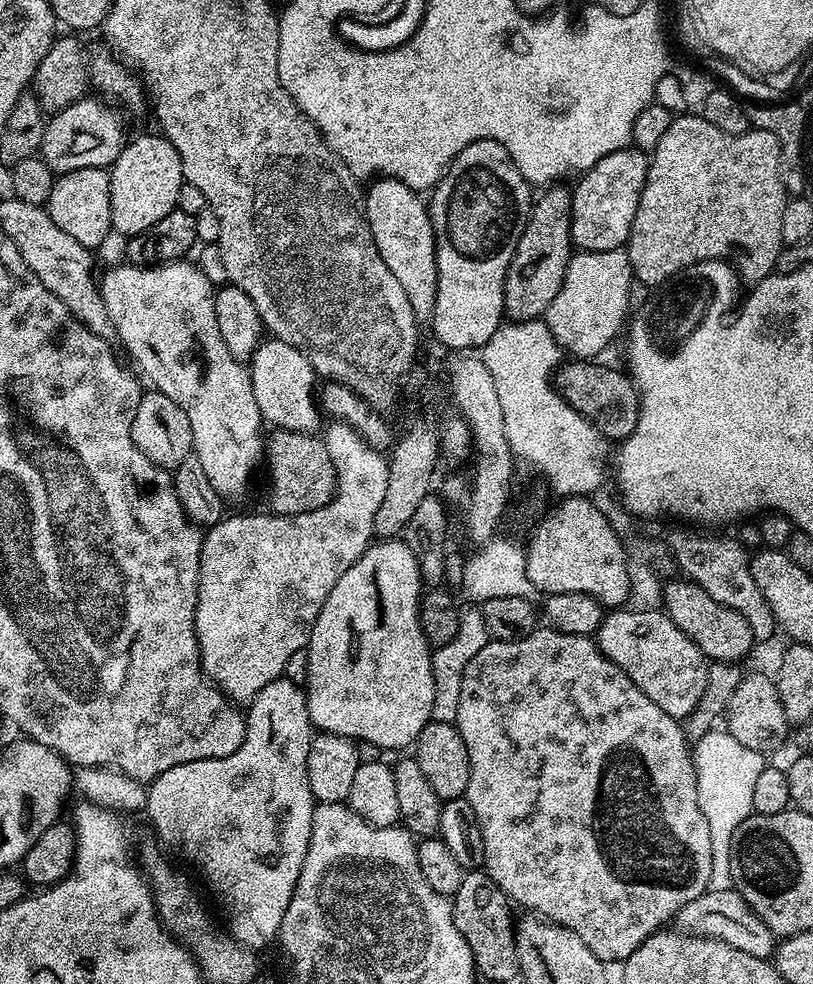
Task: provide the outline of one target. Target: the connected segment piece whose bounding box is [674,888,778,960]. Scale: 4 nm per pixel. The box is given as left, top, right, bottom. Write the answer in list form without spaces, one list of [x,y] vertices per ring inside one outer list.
[[[732,888],[709,890],[694,898],[694,902],[686,902],[686,906],[676,912],[674,924],[690,936],[709,936],[763,960],[768,960],[778,947],[777,937],[773,936],[766,922],[762,922],[756,911]]]

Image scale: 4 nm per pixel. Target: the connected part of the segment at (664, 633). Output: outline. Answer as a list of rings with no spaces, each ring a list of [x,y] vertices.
[[[624,610],[609,611],[605,615],[604,621],[600,623],[600,628],[594,633],[600,653],[610,662],[618,665],[632,679],[634,686],[638,686],[638,690],[642,690],[642,694],[646,694],[646,698],[650,698],[650,702],[662,706],[662,710],[666,710],[666,714],[677,718],[689,716],[694,710],[694,706],[698,706],[698,702],[706,690],[708,664],[705,656],[700,653],[696,643],[690,638],[686,638],[686,634],[682,634],[682,630],[678,630],[678,626],[674,626],[674,622],[669,618],[667,612],[663,610],[620,611]]]

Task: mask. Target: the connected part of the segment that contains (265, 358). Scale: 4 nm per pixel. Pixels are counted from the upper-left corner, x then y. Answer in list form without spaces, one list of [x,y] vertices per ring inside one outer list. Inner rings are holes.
[[[275,338],[265,339],[250,357],[250,373],[258,410],[269,425],[305,434],[315,433],[321,427],[318,388],[316,392],[318,377],[308,359],[294,350],[294,346]]]

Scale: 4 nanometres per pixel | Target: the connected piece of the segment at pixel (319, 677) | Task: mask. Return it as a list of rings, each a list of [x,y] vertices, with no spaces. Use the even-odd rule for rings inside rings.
[[[377,539],[369,544],[368,548],[334,582],[334,590],[331,596],[326,598],[322,610],[312,627],[312,633],[308,635],[308,647],[306,657],[308,656],[308,688],[306,684],[306,695],[308,698],[308,719],[313,725],[316,724],[321,733],[329,732],[335,736],[346,736],[349,740],[355,742],[365,740],[374,742],[382,750],[388,748],[404,748],[415,745],[420,732],[432,720],[432,707],[434,706],[434,674],[432,673],[432,653],[428,640],[424,637],[424,631],[420,625],[420,598],[422,592],[422,581],[420,579],[420,565],[416,562],[416,556],[404,545],[403,539]]]

